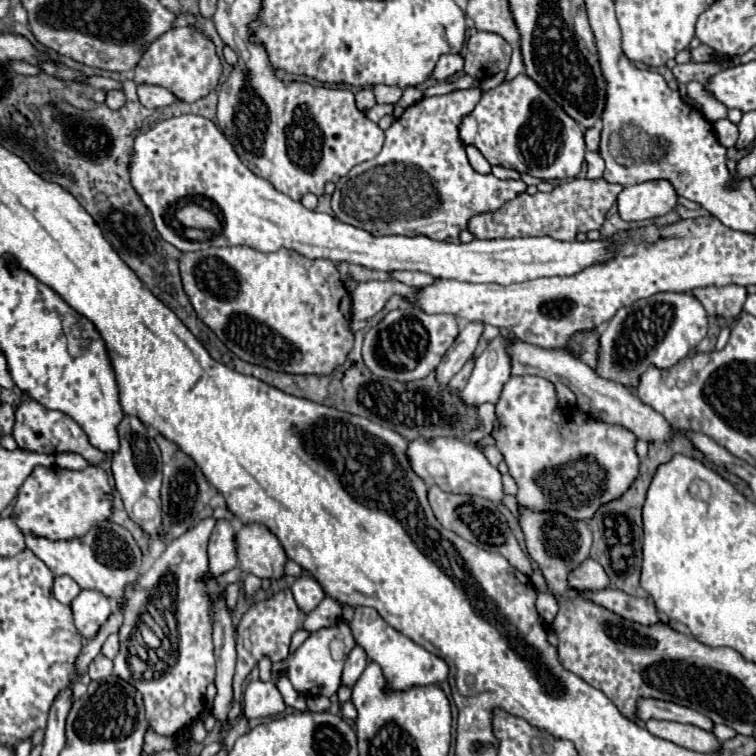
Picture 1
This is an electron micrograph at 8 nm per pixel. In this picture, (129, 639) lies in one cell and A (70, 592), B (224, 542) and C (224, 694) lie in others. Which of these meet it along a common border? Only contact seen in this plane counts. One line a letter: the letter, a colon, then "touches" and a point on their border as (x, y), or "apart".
A: apart
B: touches (208, 558)
C: touches (213, 641)

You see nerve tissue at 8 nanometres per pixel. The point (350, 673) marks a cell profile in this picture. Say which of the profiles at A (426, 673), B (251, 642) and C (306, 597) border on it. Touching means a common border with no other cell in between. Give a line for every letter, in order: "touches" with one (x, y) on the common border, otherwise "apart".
A: touches (363, 650)
B: apart
C: apart

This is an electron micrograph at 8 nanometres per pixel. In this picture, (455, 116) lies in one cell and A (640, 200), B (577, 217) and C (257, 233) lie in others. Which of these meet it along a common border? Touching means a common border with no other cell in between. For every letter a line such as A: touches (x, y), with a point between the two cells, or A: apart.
A: apart
B: touches (492, 212)
C: touches (393, 235)

